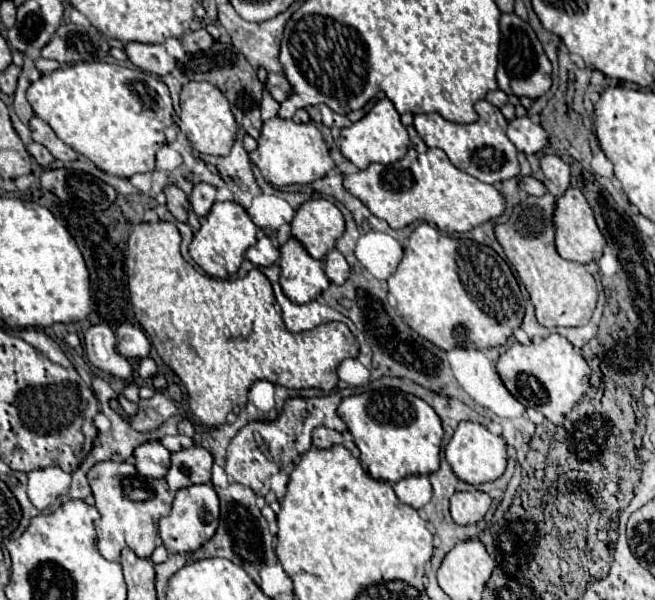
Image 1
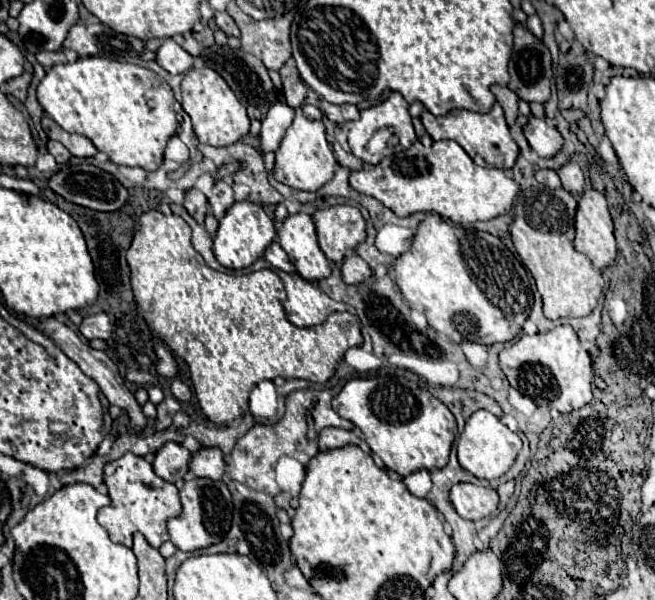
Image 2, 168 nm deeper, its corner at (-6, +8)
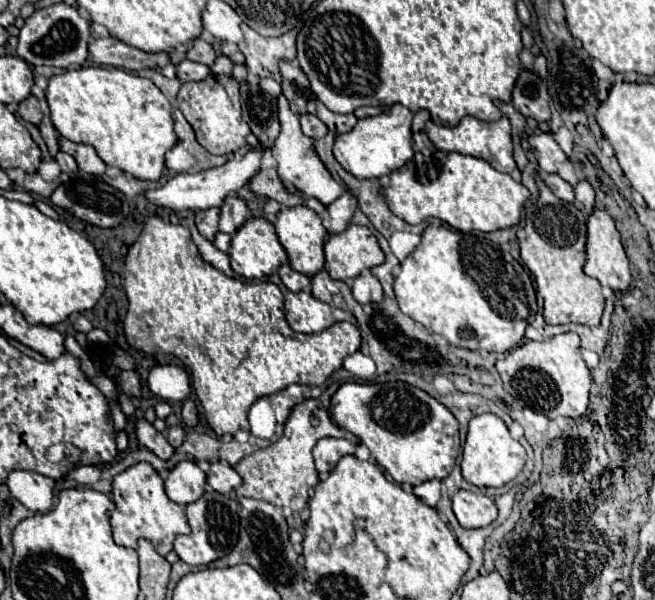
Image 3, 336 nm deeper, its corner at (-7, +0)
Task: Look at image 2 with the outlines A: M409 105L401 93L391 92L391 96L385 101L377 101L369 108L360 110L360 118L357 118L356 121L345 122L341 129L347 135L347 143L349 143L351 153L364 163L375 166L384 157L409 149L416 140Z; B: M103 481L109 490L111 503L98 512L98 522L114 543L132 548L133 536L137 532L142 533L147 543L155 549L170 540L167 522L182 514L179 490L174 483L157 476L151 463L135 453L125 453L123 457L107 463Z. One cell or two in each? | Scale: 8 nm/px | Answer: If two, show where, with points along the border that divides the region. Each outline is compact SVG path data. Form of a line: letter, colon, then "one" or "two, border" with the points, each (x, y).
A: one
B: one

